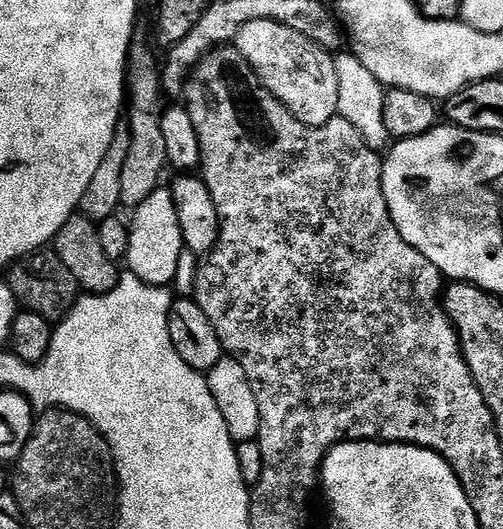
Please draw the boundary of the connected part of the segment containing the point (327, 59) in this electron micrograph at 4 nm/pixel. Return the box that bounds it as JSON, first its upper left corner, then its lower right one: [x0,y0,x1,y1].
[235,20,340,128]

